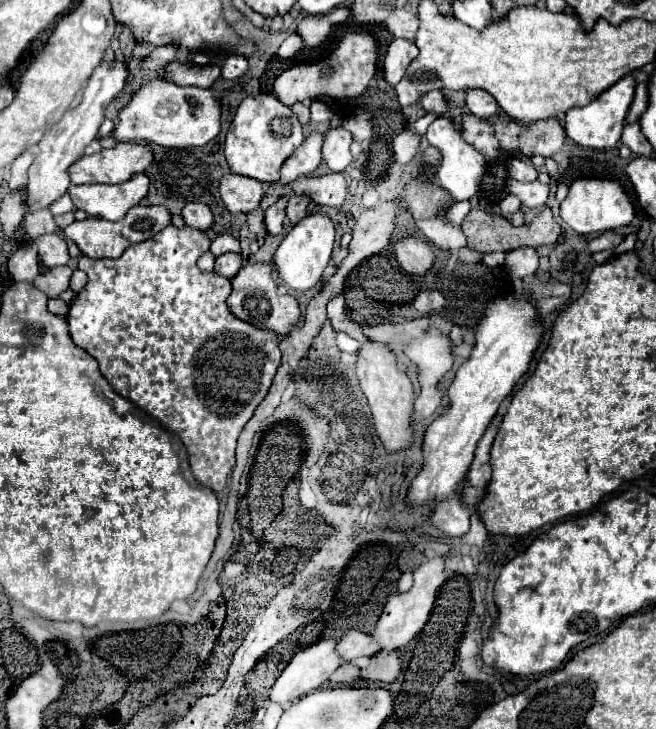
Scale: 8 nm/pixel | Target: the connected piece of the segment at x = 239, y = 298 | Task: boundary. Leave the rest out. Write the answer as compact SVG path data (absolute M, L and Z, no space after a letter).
M252 264L240 268L240 272L232 278L232 294L228 296L228 306L236 318L272 330L278 334L278 338L288 336L300 318L298 302L294 296L278 292L276 282L272 280L272 268L268 264Z

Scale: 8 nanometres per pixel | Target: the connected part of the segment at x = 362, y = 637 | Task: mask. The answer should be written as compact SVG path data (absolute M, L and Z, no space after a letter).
M348 630L336 642L336 654L340 658L344 658L346 662L350 662L358 656L372 656L376 652L378 652L378 644L374 644L368 634L362 634L358 630Z

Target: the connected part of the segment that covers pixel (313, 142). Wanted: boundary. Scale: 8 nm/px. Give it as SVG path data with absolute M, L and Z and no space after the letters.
M312 132L300 148L294 150L294 154L282 164L280 168L280 180L276 184L290 184L294 180L298 180L300 176L306 176L310 172L314 172L322 160L322 134L320 132Z

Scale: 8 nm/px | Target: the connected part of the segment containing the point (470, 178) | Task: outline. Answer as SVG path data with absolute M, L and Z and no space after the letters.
M438 116L428 126L426 140L430 142L430 146L436 146L444 156L451 158L451 161L441 161L440 167L437 169L436 175L439 184L446 188L456 200L470 200L478 192L478 180L482 180L482 174L486 170L484 156L472 144L468 144L458 132L454 132L454 126L446 116Z

